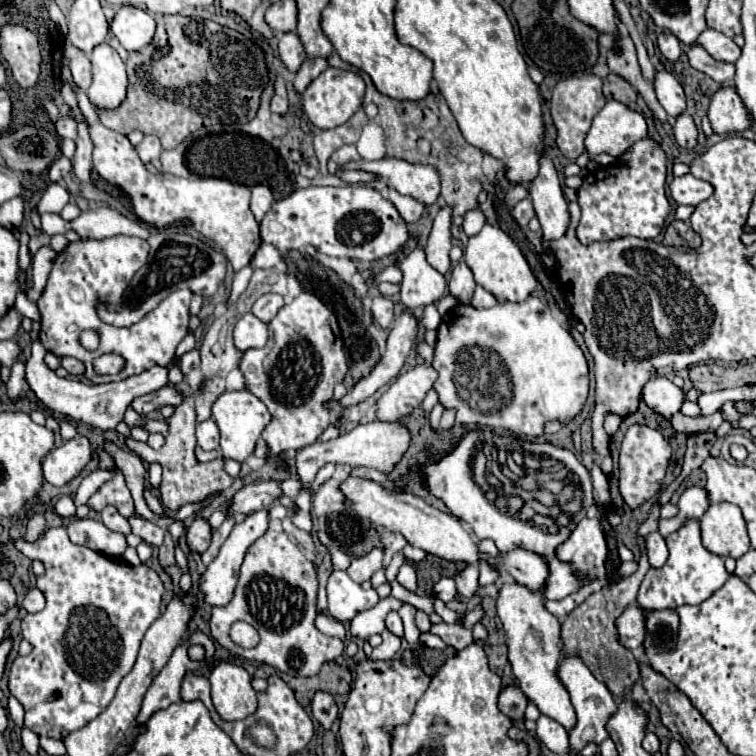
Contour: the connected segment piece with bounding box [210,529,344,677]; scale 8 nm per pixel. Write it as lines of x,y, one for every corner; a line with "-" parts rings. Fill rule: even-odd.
268,529
248,547
232,601
226,607
212,609
212,637
224,649
248,661
272,665
292,677
314,677
326,661
340,657
344,651
344,643
340,639
320,633
314,625
318,615
316,593
316,567
308,553
292,543
286,533
-
234,621
246,621
260,633
260,643
254,649
242,649
232,643
228,631

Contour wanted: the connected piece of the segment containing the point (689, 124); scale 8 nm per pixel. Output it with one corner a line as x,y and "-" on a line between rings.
682,113
676,117
676,123
674,123
674,137
676,137
676,143
684,149
694,149
696,145
696,137
698,137
698,129
694,125
694,119
688,115
688,113

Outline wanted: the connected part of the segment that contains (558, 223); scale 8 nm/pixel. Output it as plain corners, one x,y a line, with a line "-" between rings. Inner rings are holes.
540,157
540,171
530,183
530,199
536,209
536,217
542,225
542,235
546,241
562,237
566,233
568,203
564,199
560,179
550,157

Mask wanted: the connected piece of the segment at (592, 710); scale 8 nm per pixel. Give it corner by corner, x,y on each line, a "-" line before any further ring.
562,655
562,659
560,659
560,663
558,663
558,679
560,679
560,683
566,687
566,691
568,691
568,695
570,695
570,701
572,701
572,707
574,707
574,711
576,711
576,725
570,729
570,733
568,733
568,737
570,737
570,751
572,753
578,753
578,751
582,751
584,749
584,741
580,741
580,735
582,735
582,731
586,729
586,727
592,727
594,729
594,743
602,743
606,737
608,737
608,733
606,733
606,729
604,729
604,723
606,723
606,717
610,715
610,713
614,713
614,699
612,699
612,693
608,691
608,687
604,685
604,683
600,683
594,675
592,675
592,671
586,667
586,663
578,657
578,655
574,655
574,657
566,657
566,655

